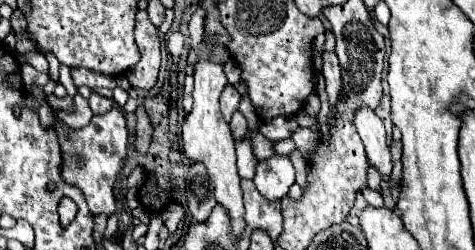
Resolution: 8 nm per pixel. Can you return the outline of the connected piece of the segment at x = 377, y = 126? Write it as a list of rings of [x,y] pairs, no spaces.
[[[364,107],[364,109],[356,111],[354,125],[356,125],[356,131],[358,131],[362,143],[364,143],[368,163],[382,175],[384,181],[390,181],[392,159],[390,159],[390,149],[386,143],[384,123],[372,109]]]

